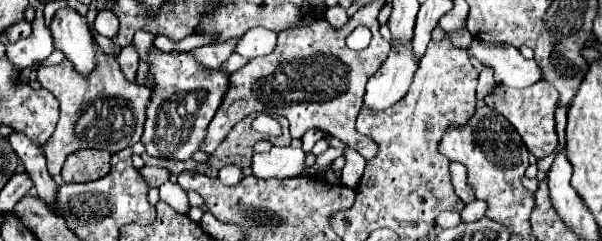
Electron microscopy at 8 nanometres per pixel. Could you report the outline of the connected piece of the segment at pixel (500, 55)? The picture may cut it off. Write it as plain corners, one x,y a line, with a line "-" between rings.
474,39
468,47
468,53
476,57
482,65
494,69
500,85
508,87
530,87
538,79
542,79
540,67
536,61
528,61
522,53
508,43
486,43

